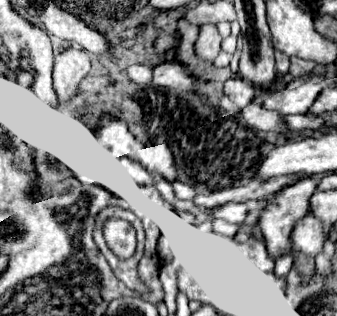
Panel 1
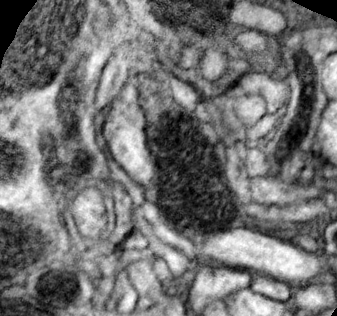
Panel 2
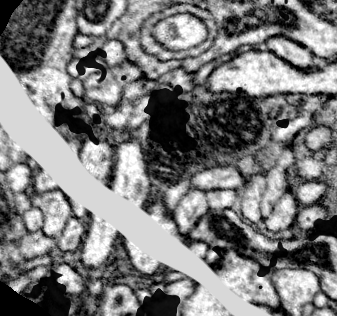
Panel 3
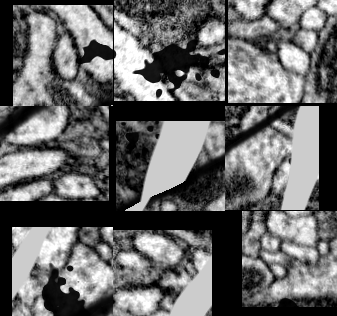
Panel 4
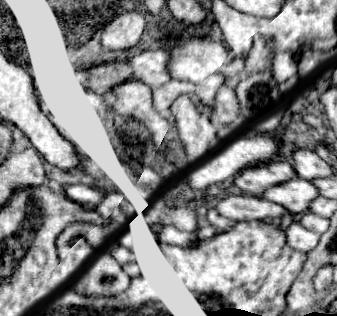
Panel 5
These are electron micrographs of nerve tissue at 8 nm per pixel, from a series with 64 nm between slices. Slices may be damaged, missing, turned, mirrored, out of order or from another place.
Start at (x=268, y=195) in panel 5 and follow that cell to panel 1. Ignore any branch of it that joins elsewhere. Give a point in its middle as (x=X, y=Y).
(x=327, y=205)

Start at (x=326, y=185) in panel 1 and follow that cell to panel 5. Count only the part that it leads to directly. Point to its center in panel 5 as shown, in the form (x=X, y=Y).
(x=311, y=165)

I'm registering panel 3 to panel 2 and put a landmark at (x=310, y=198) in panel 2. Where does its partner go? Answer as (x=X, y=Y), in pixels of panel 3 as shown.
(x=158, y=269)

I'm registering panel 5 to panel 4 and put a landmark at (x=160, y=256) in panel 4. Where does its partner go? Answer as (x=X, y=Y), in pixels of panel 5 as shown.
(x=189, y=19)

